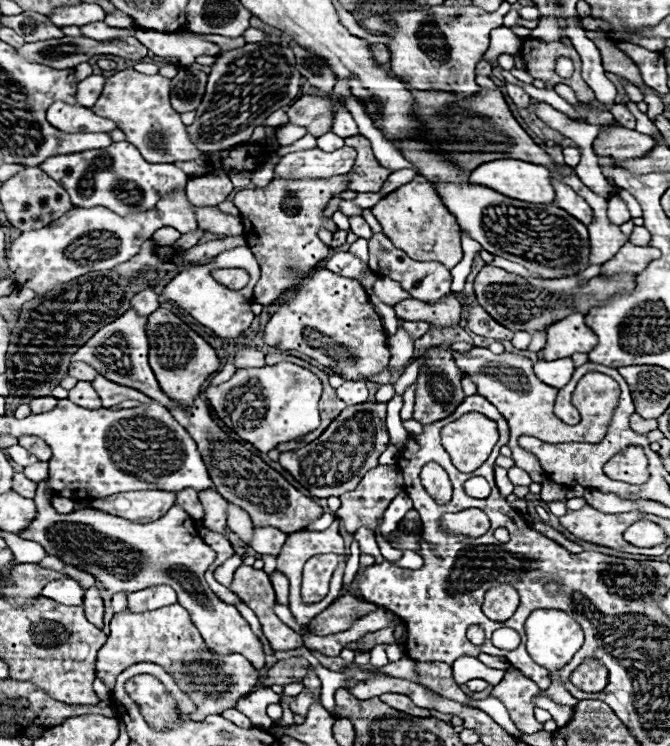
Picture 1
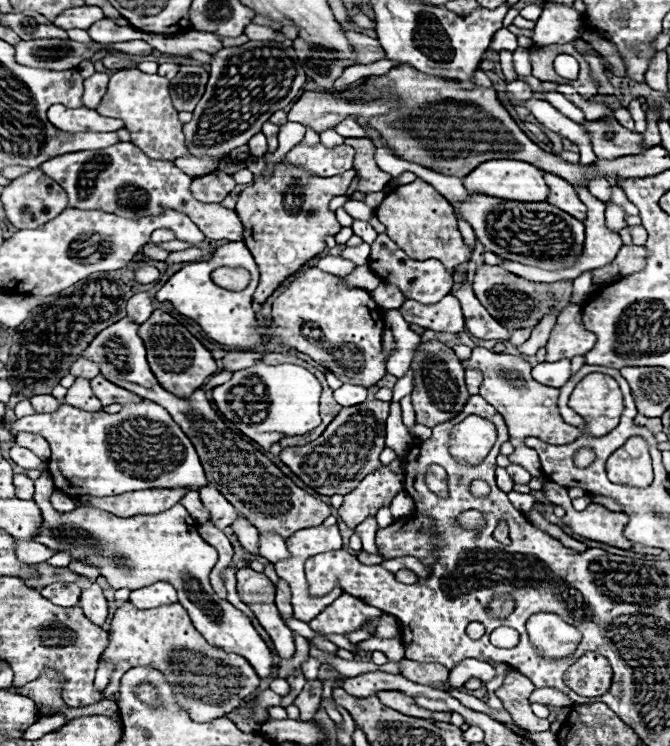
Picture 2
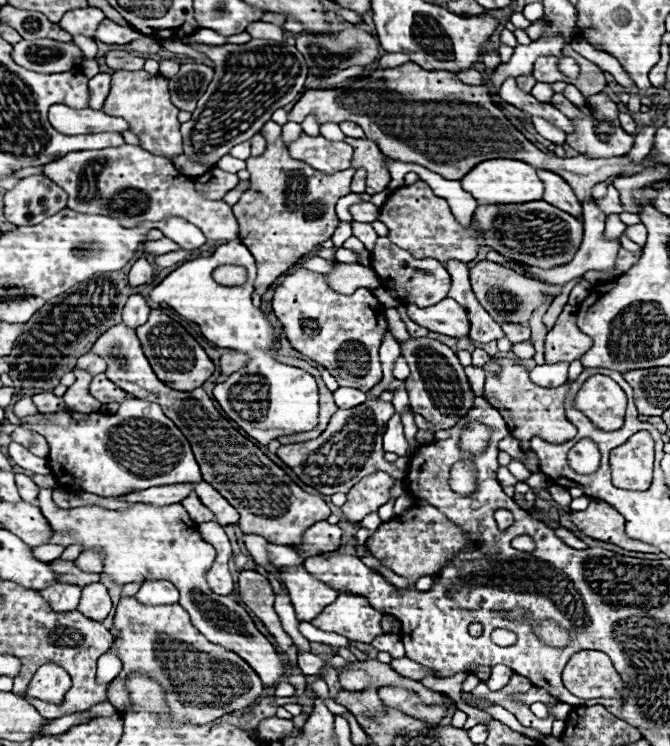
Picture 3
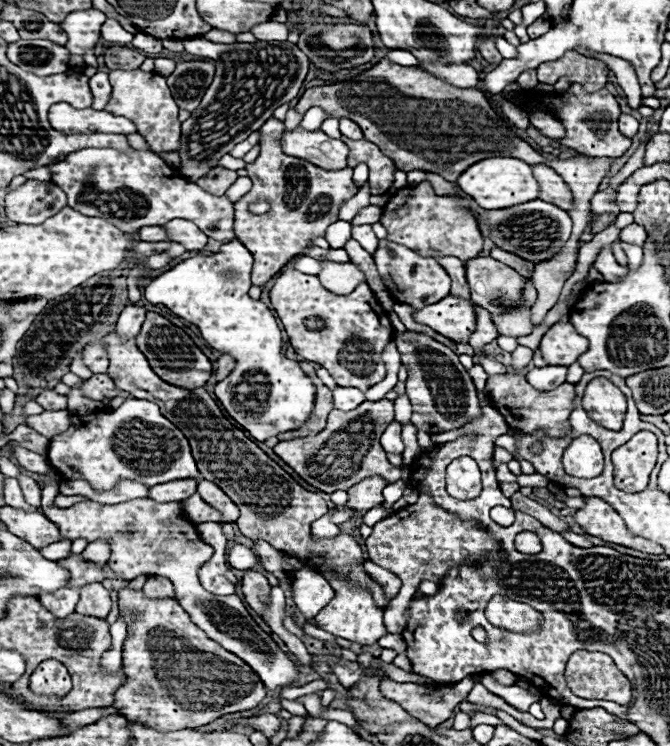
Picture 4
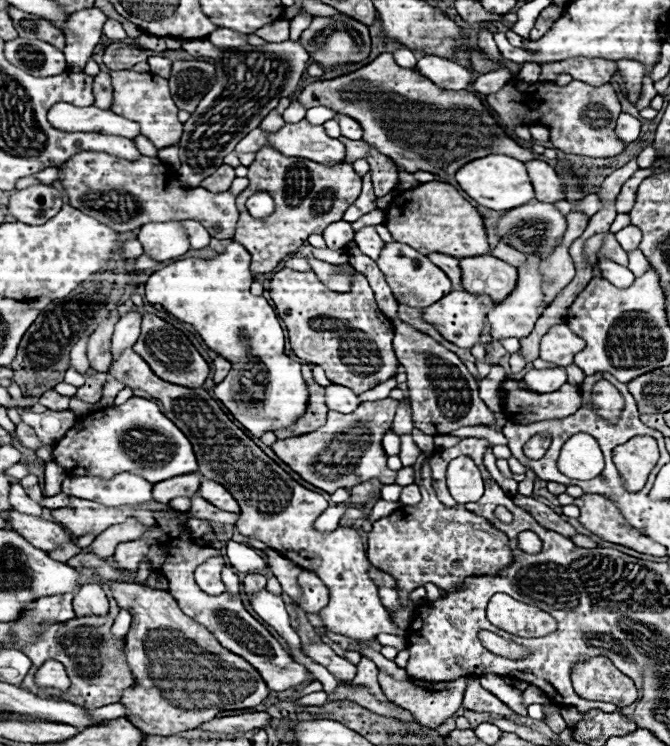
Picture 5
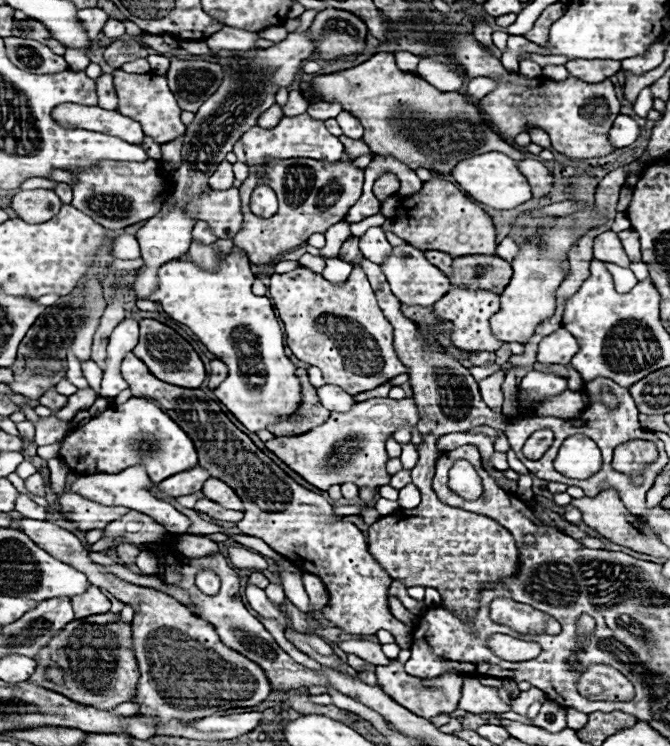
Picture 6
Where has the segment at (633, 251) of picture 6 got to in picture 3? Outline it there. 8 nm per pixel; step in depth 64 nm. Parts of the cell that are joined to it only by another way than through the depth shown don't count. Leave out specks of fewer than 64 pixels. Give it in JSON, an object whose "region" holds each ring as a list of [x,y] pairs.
{"region":[[[644,224],[628,226],[628,228],[624,230],[624,234],[626,234],[630,240],[634,240],[638,246],[642,246],[642,244],[646,242],[646,228],[644,228]]]}

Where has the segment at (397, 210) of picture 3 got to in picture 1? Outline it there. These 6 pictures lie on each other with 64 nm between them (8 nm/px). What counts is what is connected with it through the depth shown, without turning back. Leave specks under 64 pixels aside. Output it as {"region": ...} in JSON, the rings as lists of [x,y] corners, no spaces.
{"region":[[[414,176],[412,182],[382,198],[376,206],[372,206],[372,214],[382,224],[382,232],[392,240],[392,244],[402,248],[402,252],[406,252],[410,258],[424,262],[436,260],[448,270],[462,260],[460,226],[446,210],[434,188],[422,176]]]}

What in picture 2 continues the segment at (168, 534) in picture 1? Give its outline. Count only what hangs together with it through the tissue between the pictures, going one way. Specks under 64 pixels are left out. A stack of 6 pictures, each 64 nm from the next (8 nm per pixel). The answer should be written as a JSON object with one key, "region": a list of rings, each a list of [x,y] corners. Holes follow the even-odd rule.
{"region":[[[46,476],[38,478],[34,492],[34,502],[42,510],[42,526],[38,534],[40,538],[34,538],[36,542],[56,552],[70,552],[72,560],[94,564],[100,570],[100,576],[104,576],[114,590],[120,588],[138,590],[156,582],[172,584],[178,592],[178,602],[188,610],[192,624],[210,646],[244,656],[254,666],[260,678],[272,676],[274,660],[266,642],[260,638],[250,620],[238,608],[234,608],[228,600],[222,600],[214,594],[208,582],[208,574],[210,568],[216,564],[218,552],[200,538],[198,522],[190,518],[186,508],[176,504],[170,510],[160,512],[156,516],[132,518],[120,518],[90,506],[82,506],[62,514],[50,506],[46,480],[48,480]],[[62,526],[72,528],[76,532],[48,532]]]}

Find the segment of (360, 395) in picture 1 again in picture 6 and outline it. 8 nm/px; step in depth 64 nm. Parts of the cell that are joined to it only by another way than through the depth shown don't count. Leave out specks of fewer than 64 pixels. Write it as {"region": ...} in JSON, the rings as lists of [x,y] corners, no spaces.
{"region":[[[334,384],[320,386],[318,396],[320,396],[320,402],[324,404],[324,408],[328,408],[330,412],[348,412],[356,404],[352,394],[344,392],[342,388],[338,388]]]}

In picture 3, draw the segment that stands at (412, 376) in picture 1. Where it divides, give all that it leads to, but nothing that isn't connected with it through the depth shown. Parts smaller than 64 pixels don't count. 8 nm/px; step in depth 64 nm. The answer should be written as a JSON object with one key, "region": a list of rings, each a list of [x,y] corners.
{"region":[[[402,382],[402,386],[398,390],[394,390],[394,400],[392,400],[394,408],[398,412],[404,412],[406,404],[408,404],[408,392],[406,392],[406,382]]]}

